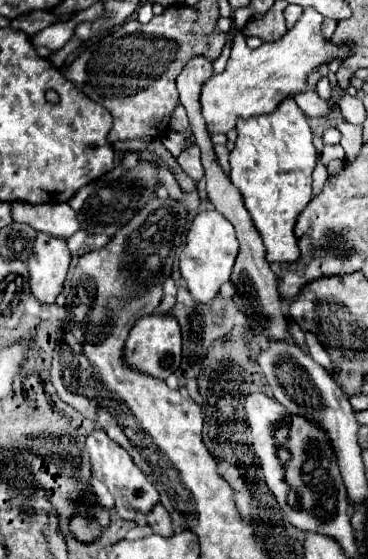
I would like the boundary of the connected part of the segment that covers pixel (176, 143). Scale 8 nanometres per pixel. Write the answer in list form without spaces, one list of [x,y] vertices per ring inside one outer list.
[[[169,132],[168,135],[161,139],[161,142],[166,149],[177,158],[185,148],[187,137],[185,137],[182,133]]]

